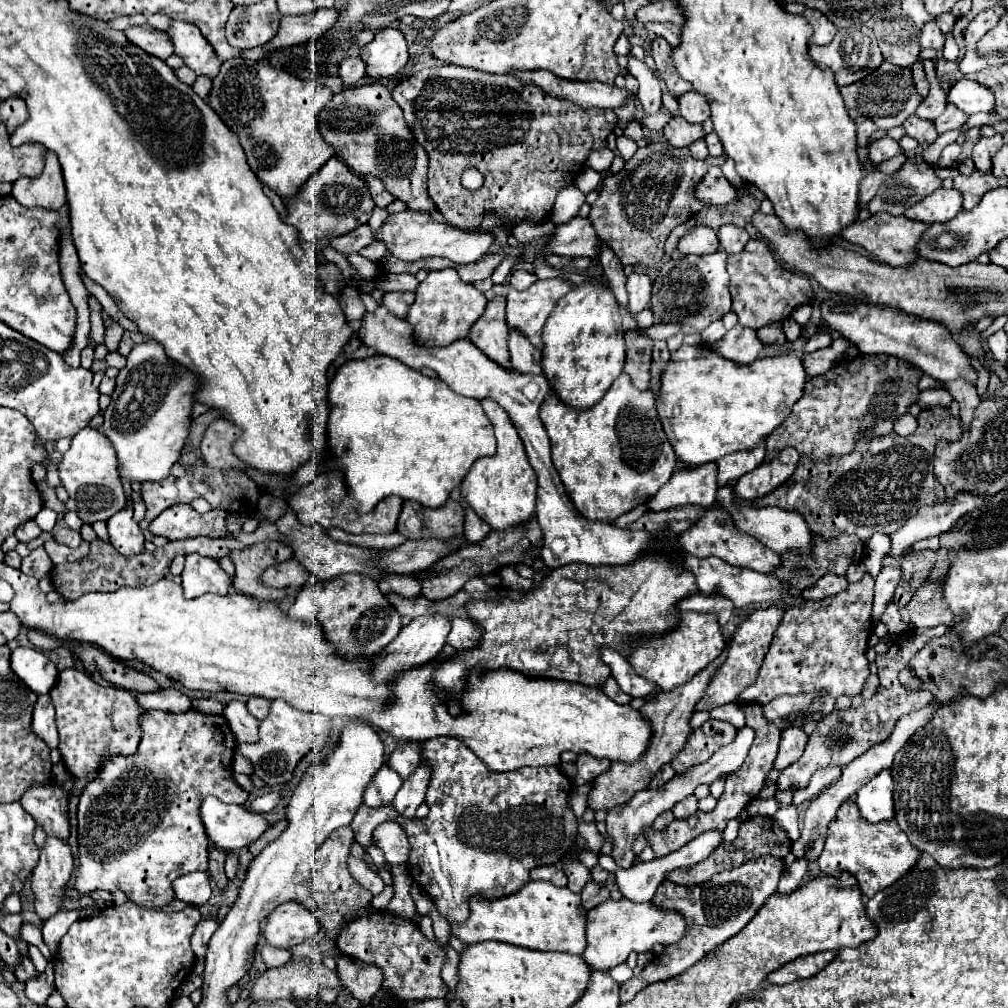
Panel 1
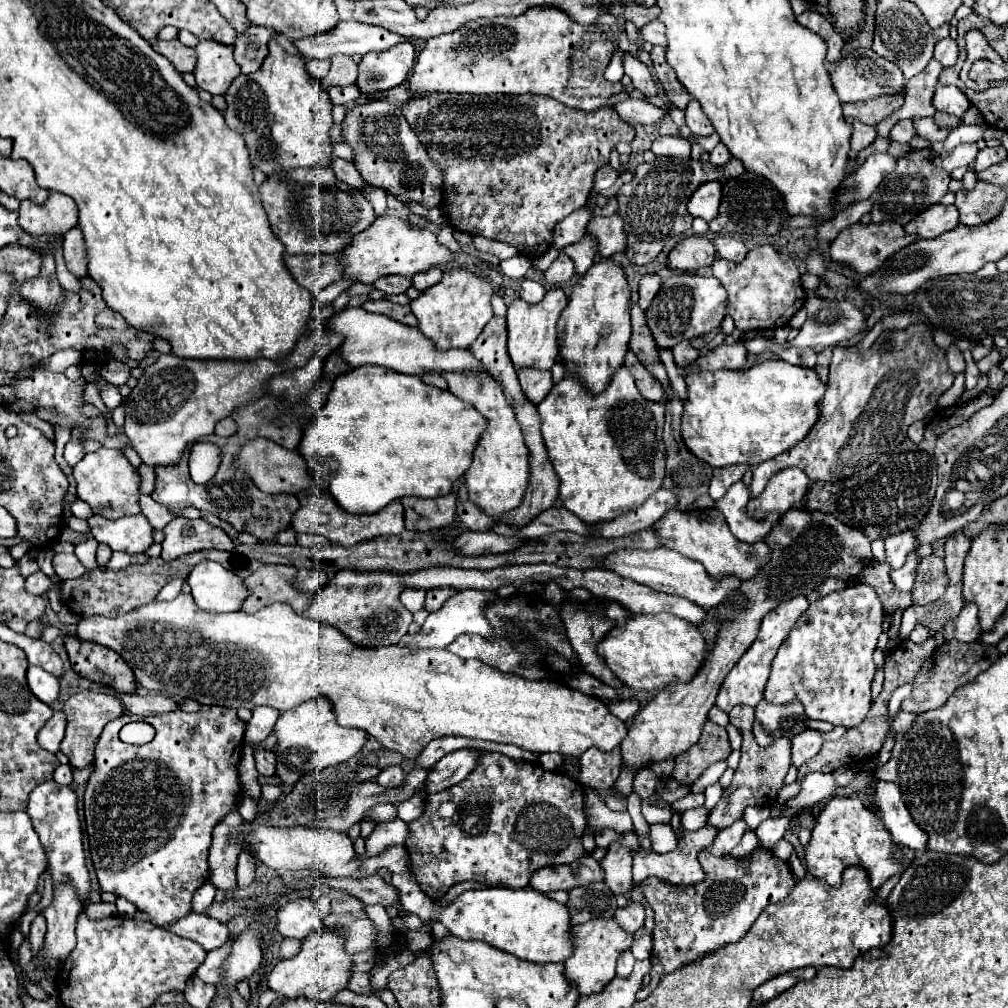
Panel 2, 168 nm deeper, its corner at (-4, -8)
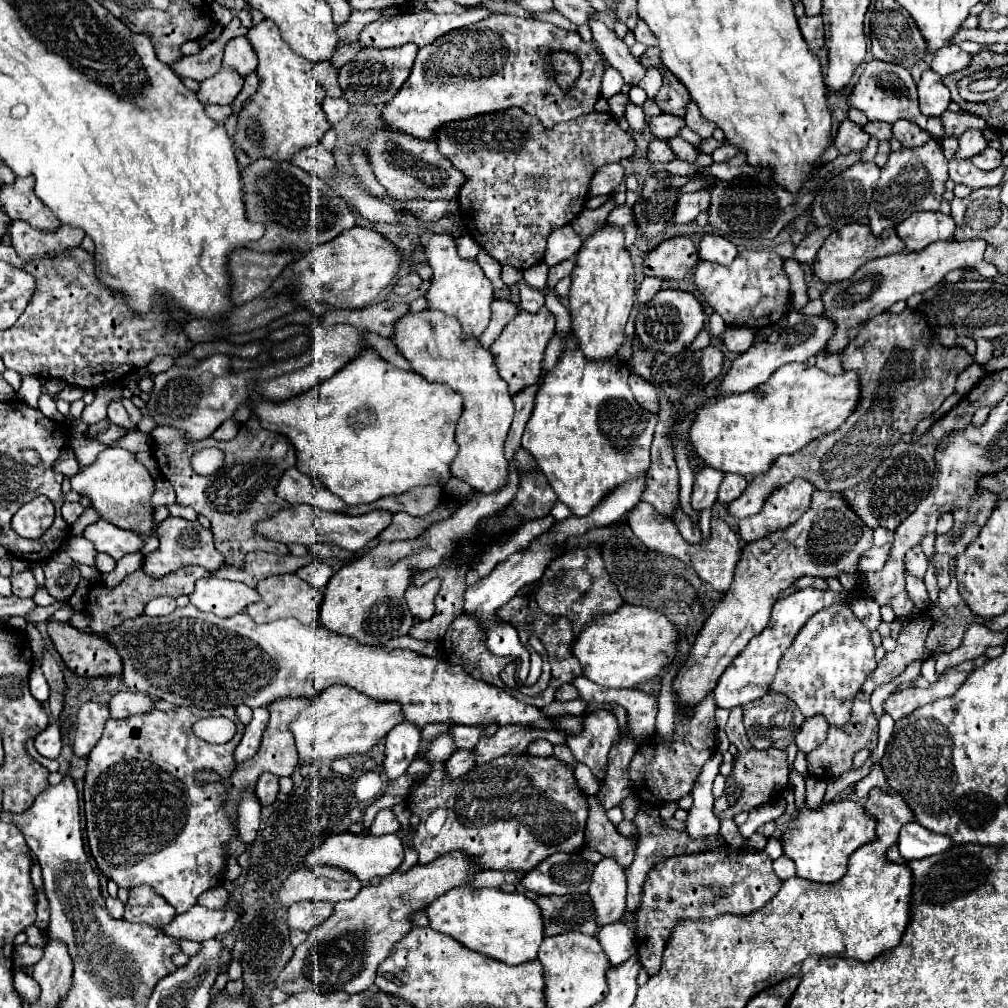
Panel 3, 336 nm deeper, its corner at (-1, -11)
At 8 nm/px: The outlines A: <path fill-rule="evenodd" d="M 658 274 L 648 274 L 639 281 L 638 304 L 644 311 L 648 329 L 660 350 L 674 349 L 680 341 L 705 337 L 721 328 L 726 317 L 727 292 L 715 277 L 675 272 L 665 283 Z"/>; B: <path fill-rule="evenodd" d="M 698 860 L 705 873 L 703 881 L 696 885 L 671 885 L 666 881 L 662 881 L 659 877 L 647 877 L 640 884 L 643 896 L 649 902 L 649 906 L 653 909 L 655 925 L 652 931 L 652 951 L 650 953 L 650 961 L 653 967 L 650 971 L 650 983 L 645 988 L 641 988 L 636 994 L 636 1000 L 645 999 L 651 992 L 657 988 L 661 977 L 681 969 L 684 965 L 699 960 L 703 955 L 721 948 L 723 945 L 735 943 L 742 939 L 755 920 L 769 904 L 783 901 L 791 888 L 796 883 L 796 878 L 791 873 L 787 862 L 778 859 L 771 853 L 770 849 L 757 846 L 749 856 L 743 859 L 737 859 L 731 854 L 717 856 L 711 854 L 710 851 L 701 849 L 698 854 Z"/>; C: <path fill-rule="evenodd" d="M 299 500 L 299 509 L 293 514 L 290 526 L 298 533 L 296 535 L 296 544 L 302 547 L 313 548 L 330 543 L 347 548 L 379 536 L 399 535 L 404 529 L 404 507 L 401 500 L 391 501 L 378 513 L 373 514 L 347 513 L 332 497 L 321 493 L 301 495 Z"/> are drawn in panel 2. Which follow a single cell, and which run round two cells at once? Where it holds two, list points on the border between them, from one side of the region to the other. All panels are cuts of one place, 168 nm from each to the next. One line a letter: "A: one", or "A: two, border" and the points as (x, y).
A: two, border (662, 283), (652, 298), (644, 312)
B: one
C: two, border (298, 533), (311, 532), (319, 534), (329, 542)

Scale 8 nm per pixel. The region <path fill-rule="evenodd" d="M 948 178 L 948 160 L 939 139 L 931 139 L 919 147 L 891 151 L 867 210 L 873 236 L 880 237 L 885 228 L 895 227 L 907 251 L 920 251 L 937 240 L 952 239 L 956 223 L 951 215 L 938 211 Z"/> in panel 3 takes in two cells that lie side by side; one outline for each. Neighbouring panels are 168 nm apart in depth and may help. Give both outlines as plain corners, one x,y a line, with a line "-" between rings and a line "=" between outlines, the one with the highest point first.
931,139
919,147
891,151
881,169
881,176
874,188
867,217
873,236
880,237
885,228
897,227
912,213
938,211
942,194
949,178
948,160
944,157
939,139
=
922,211
901,220
895,230
907,251
920,251
937,240
952,239
955,228
951,215
946,216
940,211

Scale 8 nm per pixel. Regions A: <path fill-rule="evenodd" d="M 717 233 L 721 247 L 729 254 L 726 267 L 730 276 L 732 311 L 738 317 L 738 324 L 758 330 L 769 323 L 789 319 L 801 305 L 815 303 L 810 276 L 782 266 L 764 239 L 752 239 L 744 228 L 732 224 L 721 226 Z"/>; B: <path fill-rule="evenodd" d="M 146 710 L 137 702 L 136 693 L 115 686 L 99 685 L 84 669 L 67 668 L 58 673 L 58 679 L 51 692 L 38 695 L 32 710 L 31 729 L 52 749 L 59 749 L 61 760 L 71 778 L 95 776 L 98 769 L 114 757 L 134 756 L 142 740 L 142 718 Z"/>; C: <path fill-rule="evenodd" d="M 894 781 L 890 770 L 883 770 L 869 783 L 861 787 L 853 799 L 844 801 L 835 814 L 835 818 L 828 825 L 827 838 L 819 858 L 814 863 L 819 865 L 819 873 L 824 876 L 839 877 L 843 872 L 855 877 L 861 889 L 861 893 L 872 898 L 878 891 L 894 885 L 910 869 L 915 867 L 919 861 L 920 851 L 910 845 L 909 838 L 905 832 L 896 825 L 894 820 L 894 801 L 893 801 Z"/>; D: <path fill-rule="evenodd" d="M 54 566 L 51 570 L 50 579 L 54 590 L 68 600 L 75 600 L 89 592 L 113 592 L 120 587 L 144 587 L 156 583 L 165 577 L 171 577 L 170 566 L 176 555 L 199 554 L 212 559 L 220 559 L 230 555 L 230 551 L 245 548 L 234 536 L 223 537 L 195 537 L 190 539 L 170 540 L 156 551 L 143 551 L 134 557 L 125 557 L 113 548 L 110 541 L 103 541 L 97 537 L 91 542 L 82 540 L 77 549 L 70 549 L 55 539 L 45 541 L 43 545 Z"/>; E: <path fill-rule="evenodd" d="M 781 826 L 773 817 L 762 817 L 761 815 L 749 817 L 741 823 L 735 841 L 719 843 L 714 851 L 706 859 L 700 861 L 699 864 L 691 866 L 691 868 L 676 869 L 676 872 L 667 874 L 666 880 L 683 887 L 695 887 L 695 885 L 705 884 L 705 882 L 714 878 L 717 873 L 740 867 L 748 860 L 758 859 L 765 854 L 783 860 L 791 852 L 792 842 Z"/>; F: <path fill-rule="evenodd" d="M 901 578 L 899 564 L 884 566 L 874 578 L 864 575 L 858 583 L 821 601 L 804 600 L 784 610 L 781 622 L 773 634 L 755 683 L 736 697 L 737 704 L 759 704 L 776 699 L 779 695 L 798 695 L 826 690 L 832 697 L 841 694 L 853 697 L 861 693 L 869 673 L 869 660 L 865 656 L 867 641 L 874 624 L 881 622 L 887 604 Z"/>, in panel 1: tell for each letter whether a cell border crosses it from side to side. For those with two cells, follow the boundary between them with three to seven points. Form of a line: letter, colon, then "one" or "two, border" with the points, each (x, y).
A: two, border (751, 239), (740, 252), (729, 254)
B: two, border (49, 694), (55, 712), (58, 748)
C: two, border (853, 799), (859, 813), (866, 820), (874, 823), (880, 820), (893, 820)
D: two, border (89, 542), (87, 552), (83, 556), (76, 560), (54, 565)
E: one
F: two, border (874, 578), (873, 602), (871, 606), (871, 620), (874, 623)

